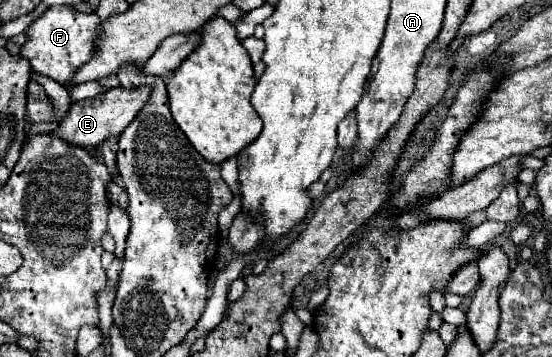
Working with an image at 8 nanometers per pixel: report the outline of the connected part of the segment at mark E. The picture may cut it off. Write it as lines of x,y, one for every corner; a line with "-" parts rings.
143,85
137,89
123,89
123,87
115,87
109,89
93,99
83,99
83,101
75,101
67,113
67,117
59,123
59,129
53,133
59,139
71,143
71,145
99,145
101,141
109,139
109,137
119,137
121,131
137,117
137,113
141,111
141,107
147,103
151,95
151,87

